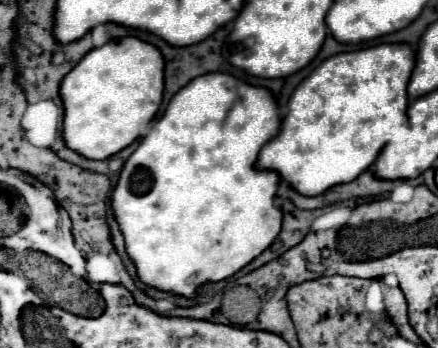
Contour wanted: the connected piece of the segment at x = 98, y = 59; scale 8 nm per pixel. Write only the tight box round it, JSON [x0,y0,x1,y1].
[60,36,164,160]

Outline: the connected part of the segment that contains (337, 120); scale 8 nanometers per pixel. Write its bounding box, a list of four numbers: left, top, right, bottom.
[256,44,414,196]

